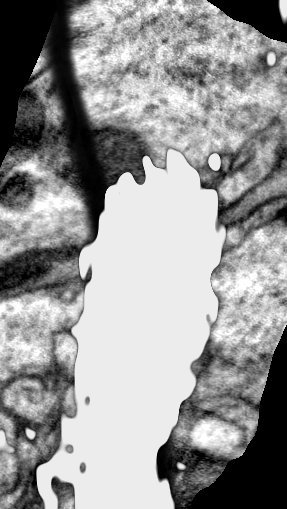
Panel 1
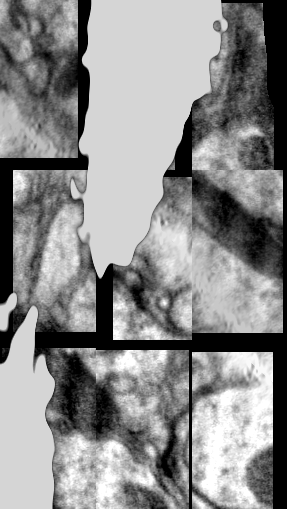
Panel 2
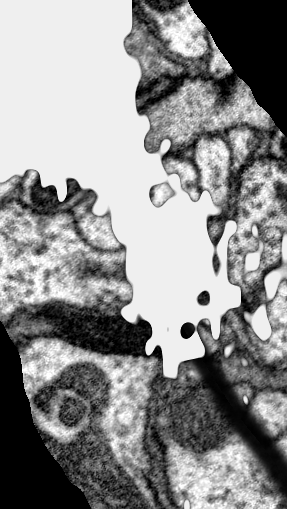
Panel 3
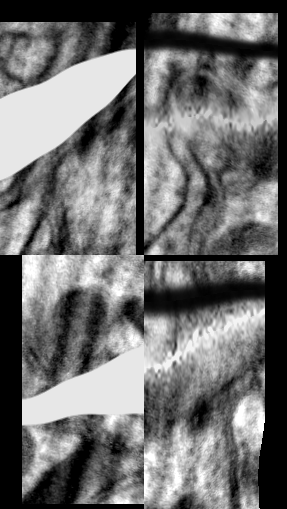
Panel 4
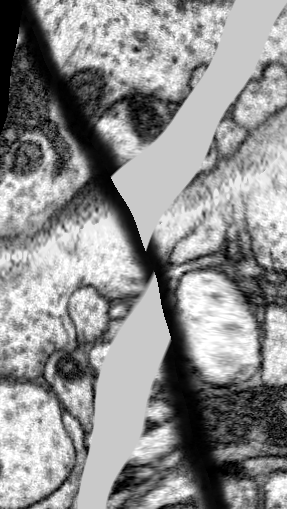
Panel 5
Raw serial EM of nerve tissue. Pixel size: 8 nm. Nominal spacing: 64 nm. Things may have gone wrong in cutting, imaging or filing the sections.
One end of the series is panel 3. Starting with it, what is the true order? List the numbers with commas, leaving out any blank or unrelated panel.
3, 4, 5, 2, 1

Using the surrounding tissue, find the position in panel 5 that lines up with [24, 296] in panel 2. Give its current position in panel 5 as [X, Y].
[268, 366]

